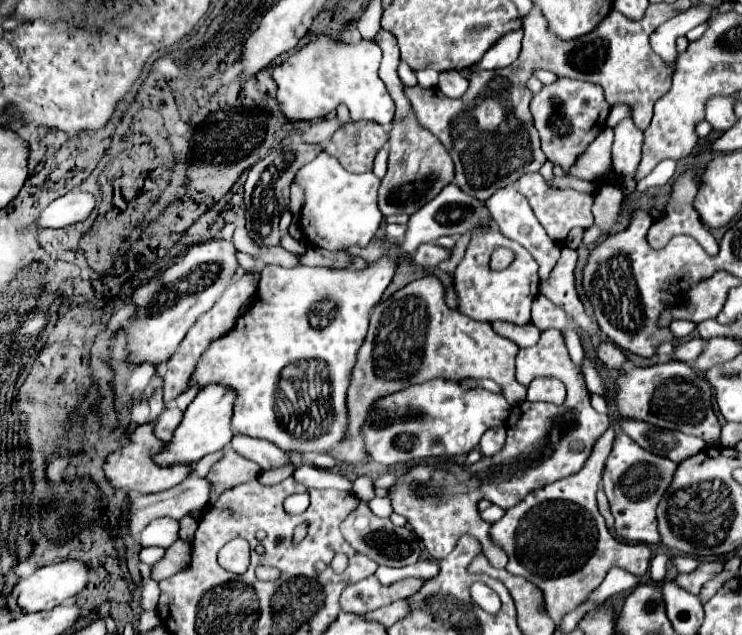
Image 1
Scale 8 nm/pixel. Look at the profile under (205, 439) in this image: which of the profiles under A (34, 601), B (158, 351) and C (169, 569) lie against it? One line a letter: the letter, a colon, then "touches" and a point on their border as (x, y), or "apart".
A: apart
B: apart
C: apart

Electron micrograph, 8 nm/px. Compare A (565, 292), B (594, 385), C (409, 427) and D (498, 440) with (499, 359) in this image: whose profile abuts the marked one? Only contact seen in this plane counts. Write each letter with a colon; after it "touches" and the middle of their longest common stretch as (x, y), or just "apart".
A: apart
B: apart
C: touches (403, 389)
D: apart

